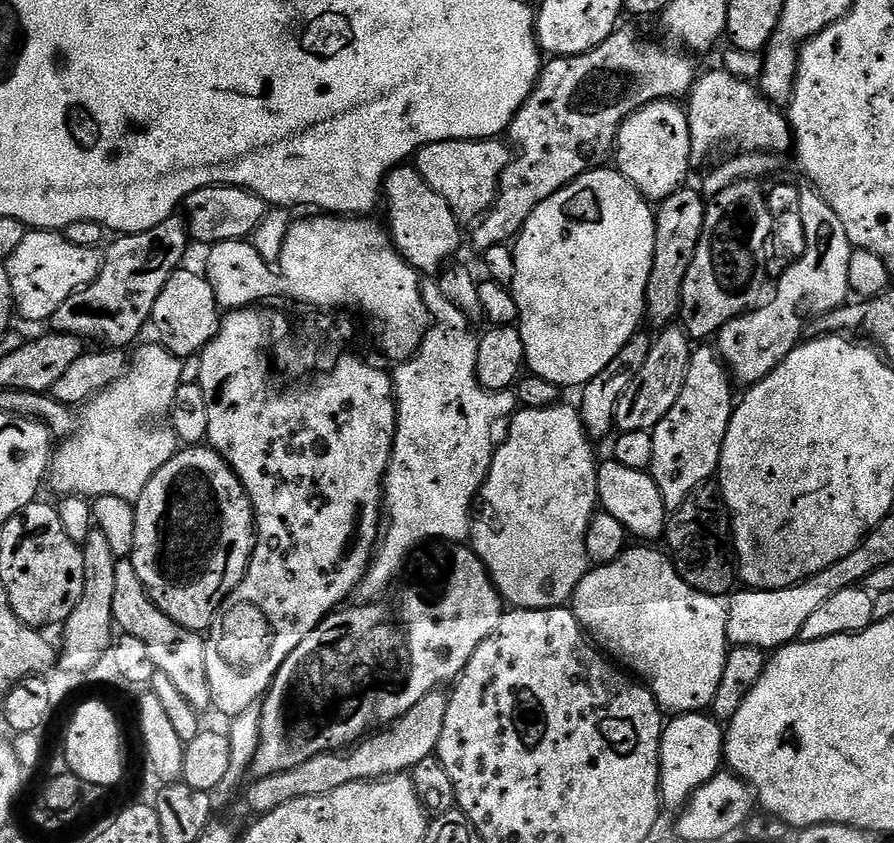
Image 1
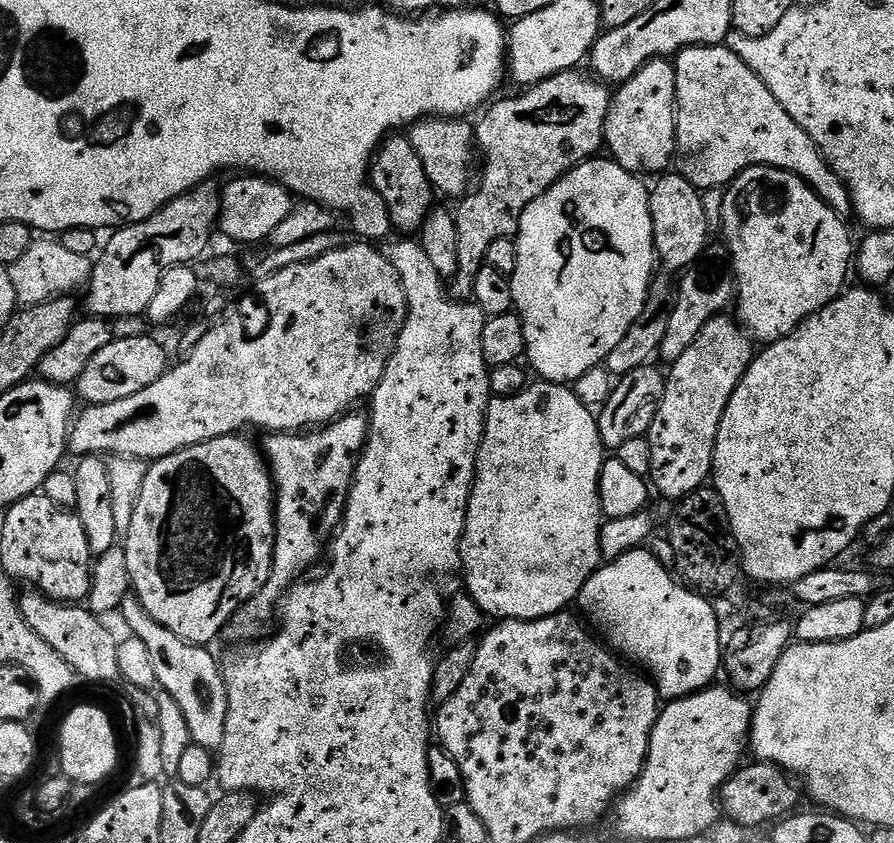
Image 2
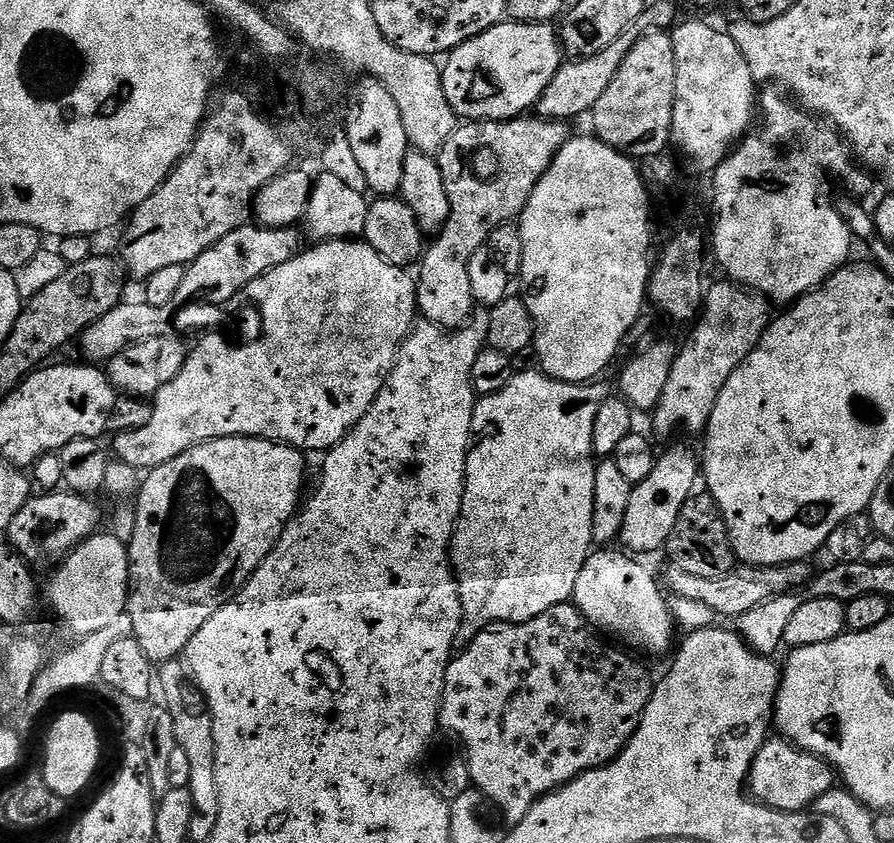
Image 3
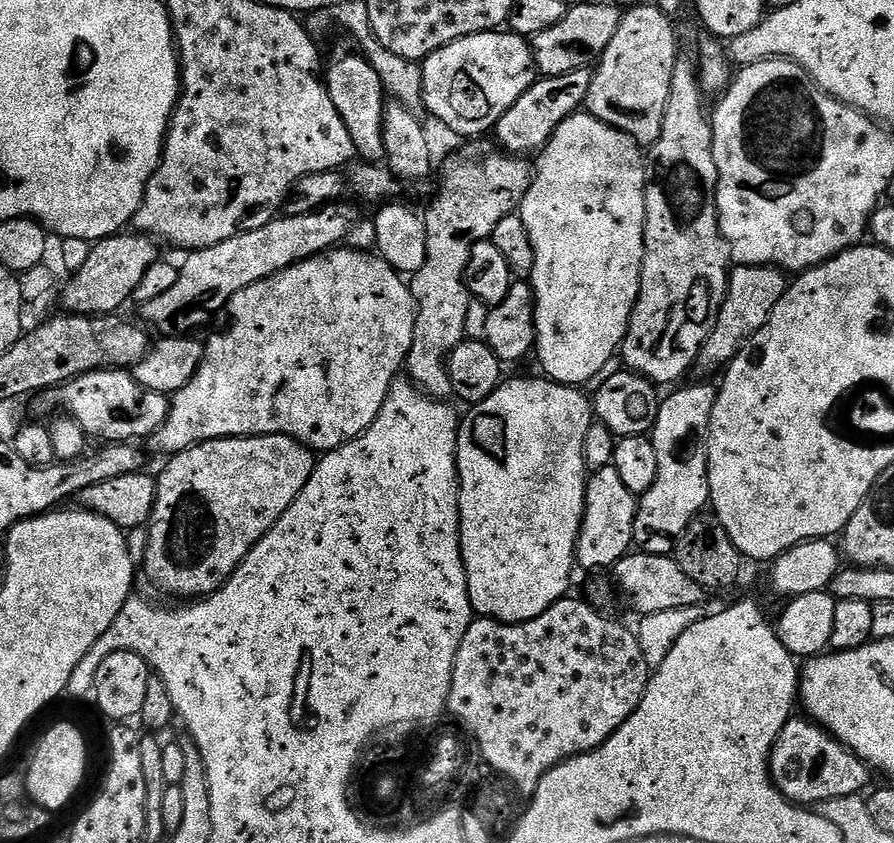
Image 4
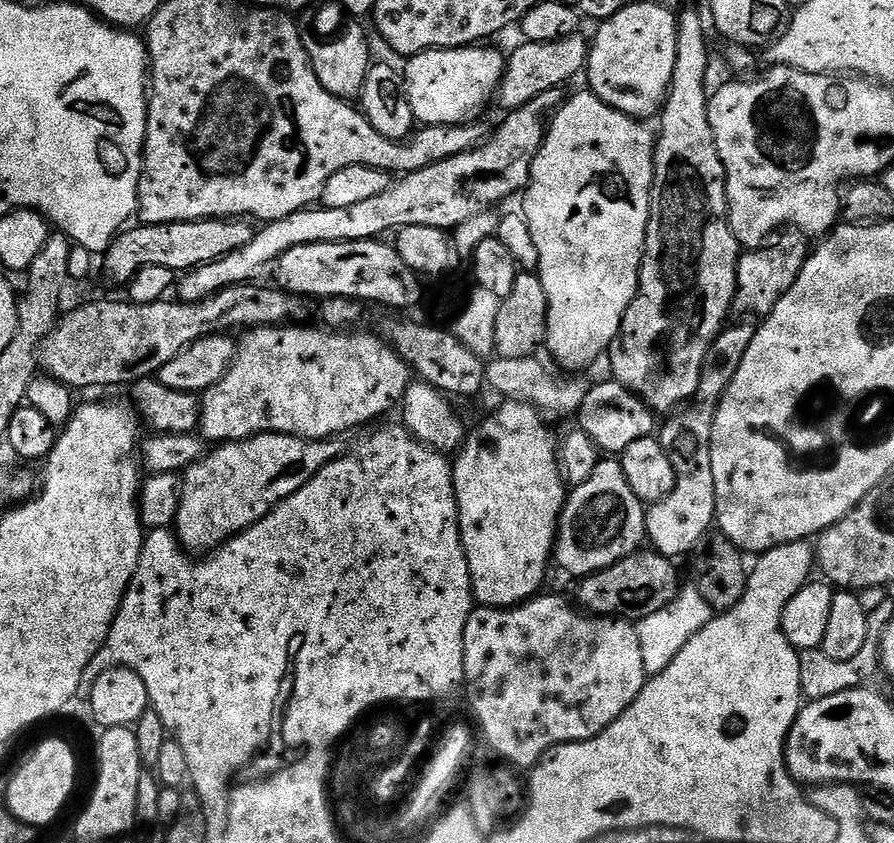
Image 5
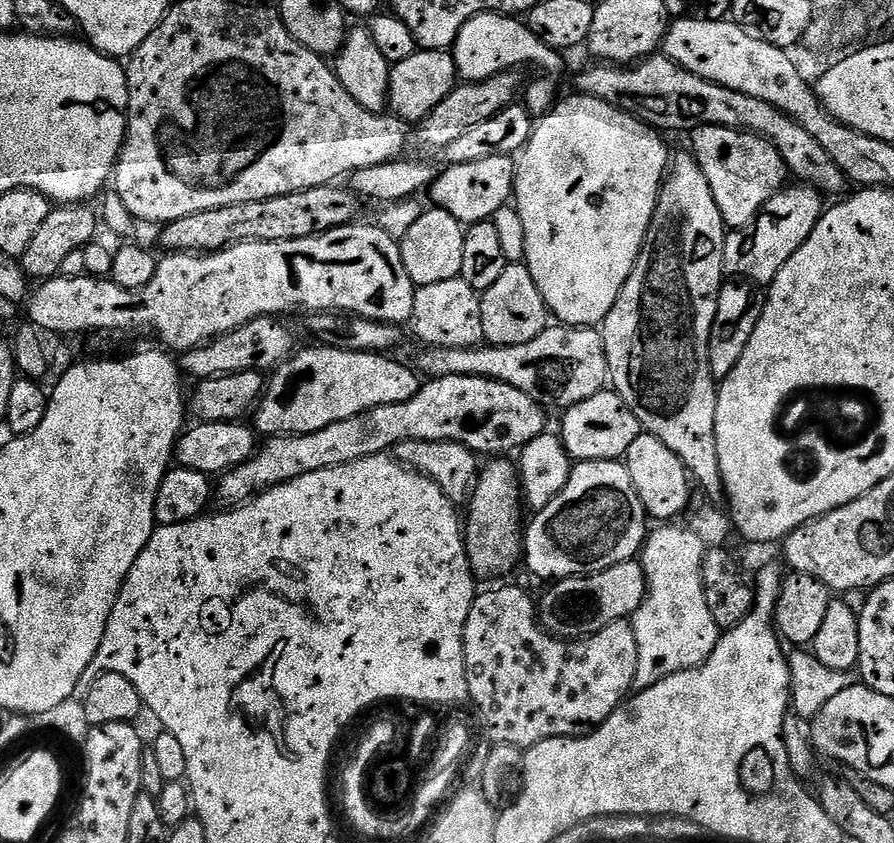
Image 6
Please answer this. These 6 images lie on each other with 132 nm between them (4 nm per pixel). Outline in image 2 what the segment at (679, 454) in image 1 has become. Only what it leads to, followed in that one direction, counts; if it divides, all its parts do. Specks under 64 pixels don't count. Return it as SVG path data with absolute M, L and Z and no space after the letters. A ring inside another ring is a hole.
M728 314L710 318L706 326L694 338L690 350L682 354L682 358L671 361L664 382L664 397L658 406L658 414L654 414L654 422L648 427L647 438L650 442L650 462L652 474L650 484L671 502L679 502L694 490L705 487L712 475L714 462L714 446L718 438L718 426L722 426L722 414L726 414L726 406L738 386L738 382L746 374L754 359L754 341L747 331Z

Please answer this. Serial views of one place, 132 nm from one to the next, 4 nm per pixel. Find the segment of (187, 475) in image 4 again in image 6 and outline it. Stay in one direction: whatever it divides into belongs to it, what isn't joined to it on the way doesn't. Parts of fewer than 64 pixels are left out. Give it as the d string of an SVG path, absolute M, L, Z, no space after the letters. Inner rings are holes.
M473 376L425 379L418 394L406 402L378 406L374 410L354 414L354 418L342 418L342 422L334 422L305 436L274 436L265 439L256 455L242 466L232 468L219 477L218 496L225 500L225 505L239 506L259 496L261 492L290 482L302 474L342 466L346 462L358 462L362 458L383 456L407 440L421 440L431 444L465 444L471 452L481 457L500 458L525 448L534 438L538 438L538 434L546 431L544 415L545 409L537 400L497 380Z

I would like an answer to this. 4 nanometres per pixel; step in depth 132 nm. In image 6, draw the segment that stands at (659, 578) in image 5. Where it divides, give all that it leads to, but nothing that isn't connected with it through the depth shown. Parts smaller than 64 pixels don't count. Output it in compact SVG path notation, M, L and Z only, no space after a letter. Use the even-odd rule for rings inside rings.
M639 559L627 560L618 566L610 566L601 572L594 572L591 576L571 576L568 580L558 580L544 597L538 600L538 619L544 629L561 640L585 640L587 636L598 634L598 630L606 630L615 620L622 620L635 616L648 596L649 586L646 574Z

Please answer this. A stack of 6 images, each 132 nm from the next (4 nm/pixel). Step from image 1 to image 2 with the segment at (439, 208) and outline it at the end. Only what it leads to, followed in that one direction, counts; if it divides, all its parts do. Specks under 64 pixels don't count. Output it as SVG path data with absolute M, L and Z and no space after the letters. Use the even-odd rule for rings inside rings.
M392 134L380 145L372 158L370 169L370 183L376 193L384 199L388 213L392 219L393 229L404 234L415 233L428 217L434 207L434 189L432 183L426 178L426 170L422 170L422 162L408 140L407 135Z

